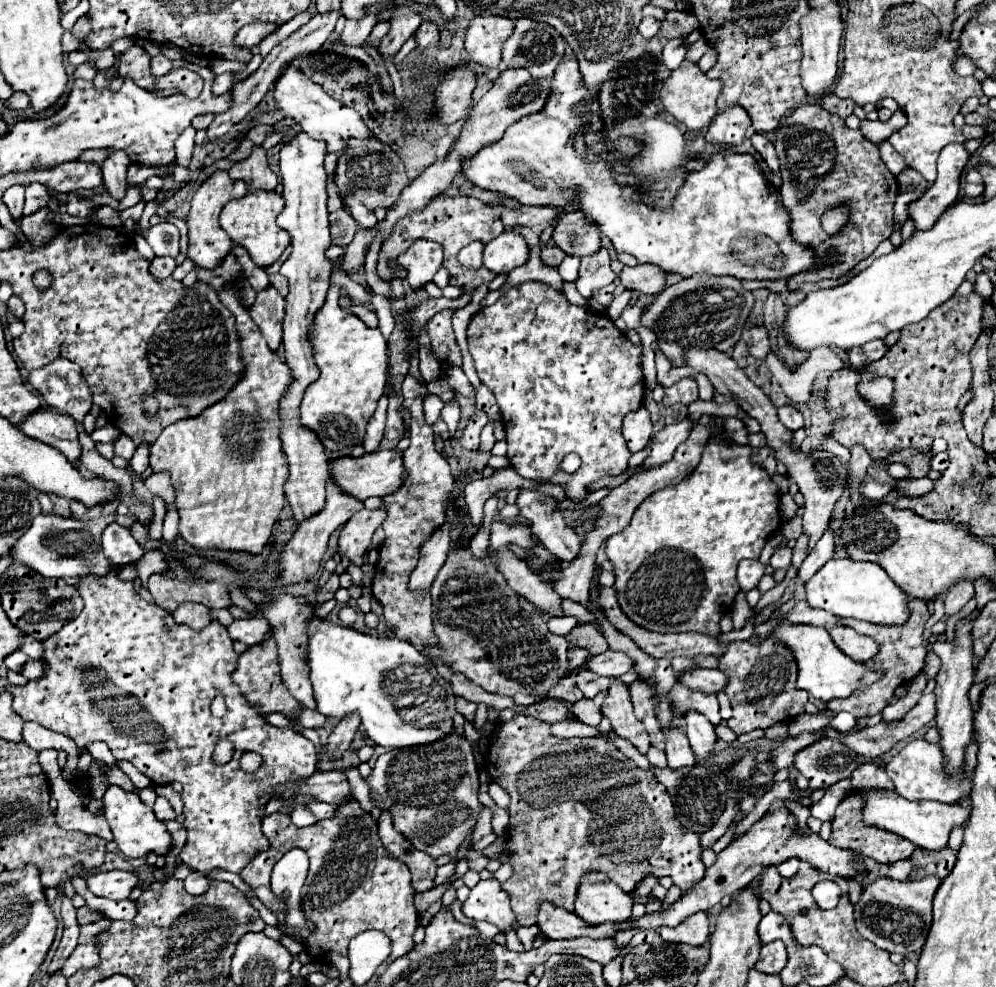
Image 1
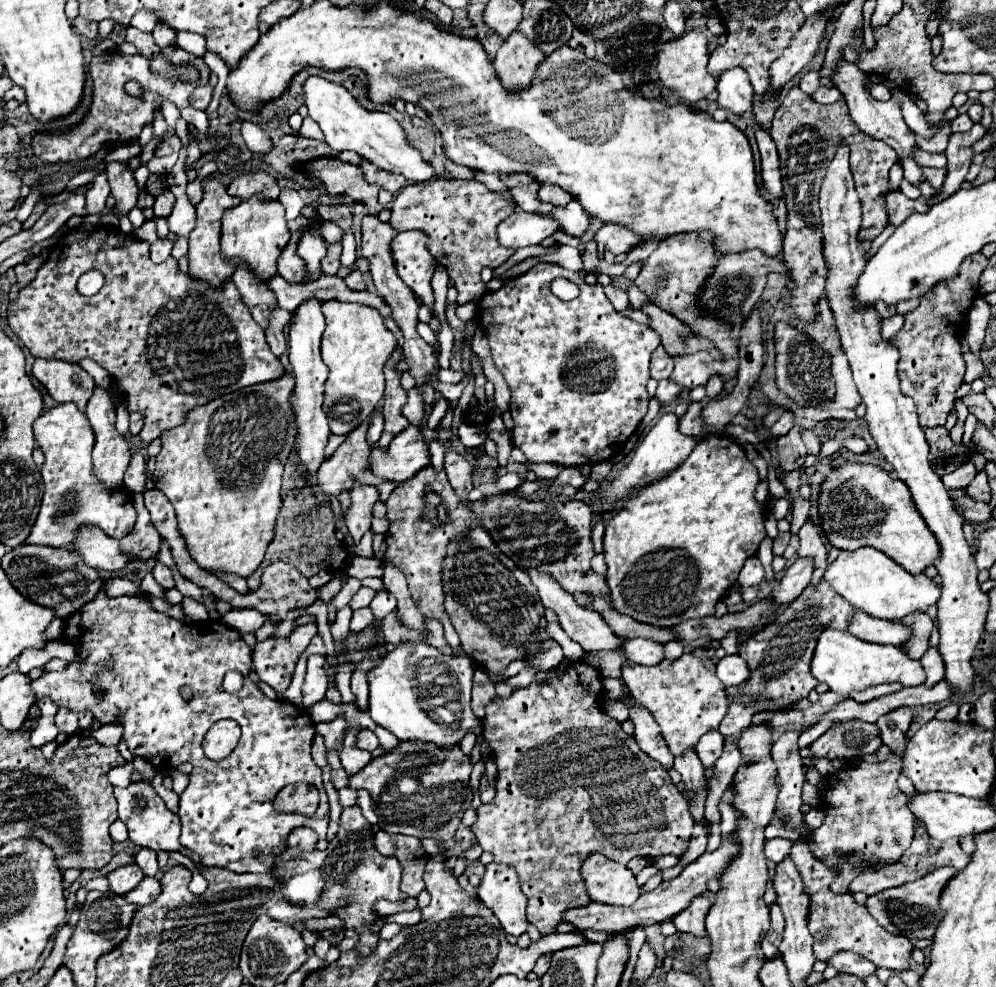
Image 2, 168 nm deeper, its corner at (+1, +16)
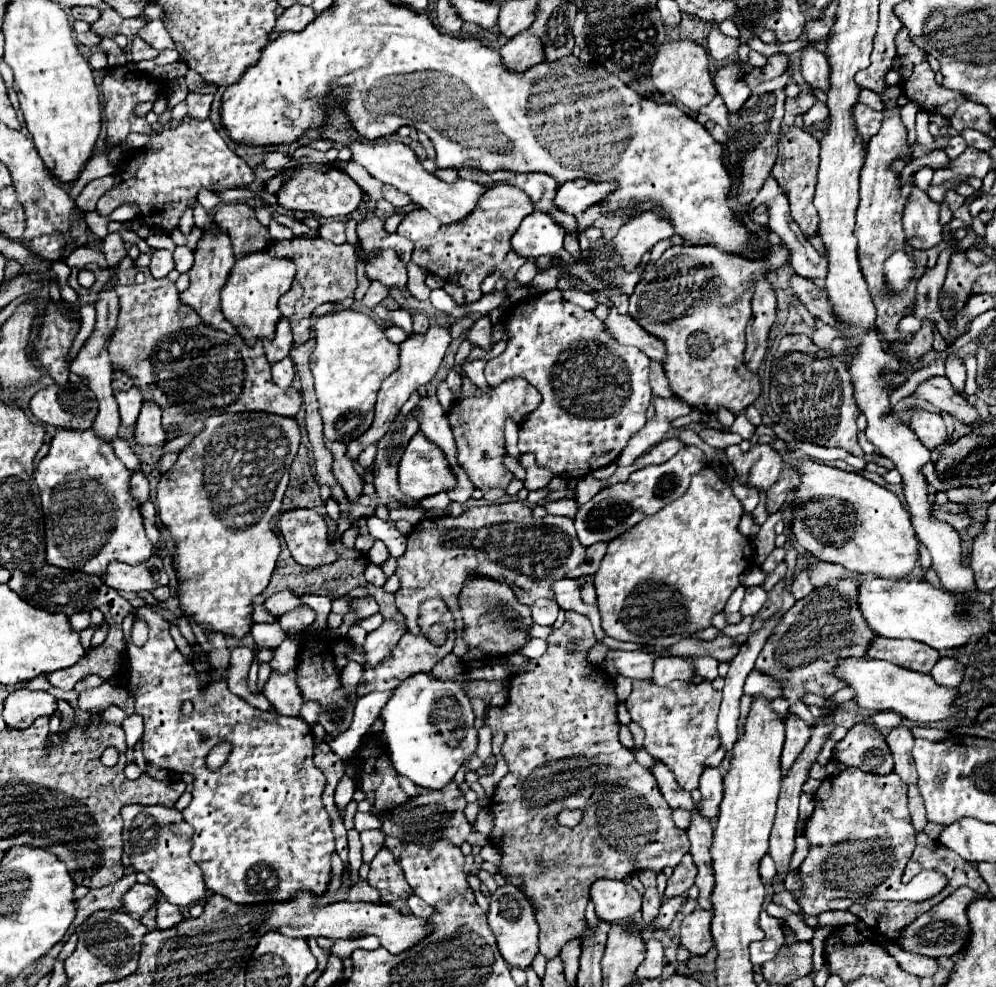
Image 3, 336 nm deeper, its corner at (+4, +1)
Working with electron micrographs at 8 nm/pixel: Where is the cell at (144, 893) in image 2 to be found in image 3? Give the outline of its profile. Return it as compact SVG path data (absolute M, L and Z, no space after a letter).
M162 899L158 903L158 917L156 917L156 921L158 921L160 929L170 929L170 927L178 925L182 919L184 919L182 907L176 907L176 905L168 903L166 899Z

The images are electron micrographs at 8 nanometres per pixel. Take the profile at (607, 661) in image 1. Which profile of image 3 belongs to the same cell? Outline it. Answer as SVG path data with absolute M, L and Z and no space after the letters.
M674 655L658 657L656 663L654 663L652 681L660 683L660 685L668 685L674 679L692 681L696 677L694 671L696 671L694 669L694 659L684 659L684 657L674 657Z

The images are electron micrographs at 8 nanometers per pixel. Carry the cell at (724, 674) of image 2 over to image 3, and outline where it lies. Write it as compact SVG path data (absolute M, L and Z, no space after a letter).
M754 669L748 675L746 683L744 683L744 691L750 697L762 695L762 697L768 697L768 699L778 699L778 697L782 697L782 689L780 687L782 687L782 683L778 679L770 677L770 675L766 675L766 673L758 671L758 669Z

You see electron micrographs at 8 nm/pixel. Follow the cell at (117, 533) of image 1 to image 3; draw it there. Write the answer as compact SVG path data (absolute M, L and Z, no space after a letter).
M92 429L56 431L54 439L50 441L50 453L40 461L40 467L36 467L34 473L34 481L42 497L46 555L50 565L102 577L112 561L138 565L150 559L152 543L144 531L140 503L130 493L130 477L132 471L128 471L124 463L114 455L112 443L104 437L98 437Z

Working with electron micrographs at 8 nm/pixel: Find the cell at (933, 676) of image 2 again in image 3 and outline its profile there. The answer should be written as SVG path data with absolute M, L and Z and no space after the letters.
M942 657L936 667L930 671L930 675L934 677L936 683L944 685L944 687L958 687L964 679L964 663L954 659L954 657Z

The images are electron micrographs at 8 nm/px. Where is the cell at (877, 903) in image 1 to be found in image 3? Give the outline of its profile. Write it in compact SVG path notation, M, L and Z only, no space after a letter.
M960 887L958 891L954 891L950 897L946 897L942 903L938 903L932 911L920 915L920 919L916 919L910 927L904 929L904 935L898 939L898 945L904 951L912 951L912 953L920 953L926 957L952 957L958 955L970 939L970 923L966 917L966 909L968 905L978 897L976 891L972 891L970 887Z

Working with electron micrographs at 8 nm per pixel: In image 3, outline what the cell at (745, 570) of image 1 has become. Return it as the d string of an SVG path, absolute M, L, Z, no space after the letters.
M748 587L742 607L740 607L740 615L742 617L756 615L760 611L760 607L764 605L764 601L766 601L766 591L762 587Z

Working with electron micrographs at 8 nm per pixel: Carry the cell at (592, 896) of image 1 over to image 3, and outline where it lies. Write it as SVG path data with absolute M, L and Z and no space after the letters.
M598 879L590 889L590 899L596 905L596 915L608 923L632 919L642 909L642 895L624 881Z

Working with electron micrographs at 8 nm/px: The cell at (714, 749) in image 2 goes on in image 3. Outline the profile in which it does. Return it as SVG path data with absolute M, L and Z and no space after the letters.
M718 767L704 769L700 777L700 793L702 801L698 805L698 811L704 819L716 819L722 803L722 773Z

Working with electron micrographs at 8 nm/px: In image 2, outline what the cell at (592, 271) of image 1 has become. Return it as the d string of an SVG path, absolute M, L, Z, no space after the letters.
M605 224L599 228L599 232L593 238L597 244L603 244L605 250L611 250L611 254L623 254L629 248L637 246L641 240L639 236L631 236L627 228L619 228L619 224Z

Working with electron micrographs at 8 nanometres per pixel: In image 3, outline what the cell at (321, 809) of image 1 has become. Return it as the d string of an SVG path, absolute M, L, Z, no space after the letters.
M356 813L354 826L358 832L370 829L380 829L382 821L374 813Z

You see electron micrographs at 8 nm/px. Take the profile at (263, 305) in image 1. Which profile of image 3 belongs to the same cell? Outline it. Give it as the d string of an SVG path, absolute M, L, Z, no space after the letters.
M286 357L286 359L282 359L282 361L278 361L278 363L272 365L274 383L278 387L282 387L282 389L290 389L292 387L294 375L296 375L296 371L294 371L294 365L292 365L292 359L290 357Z

